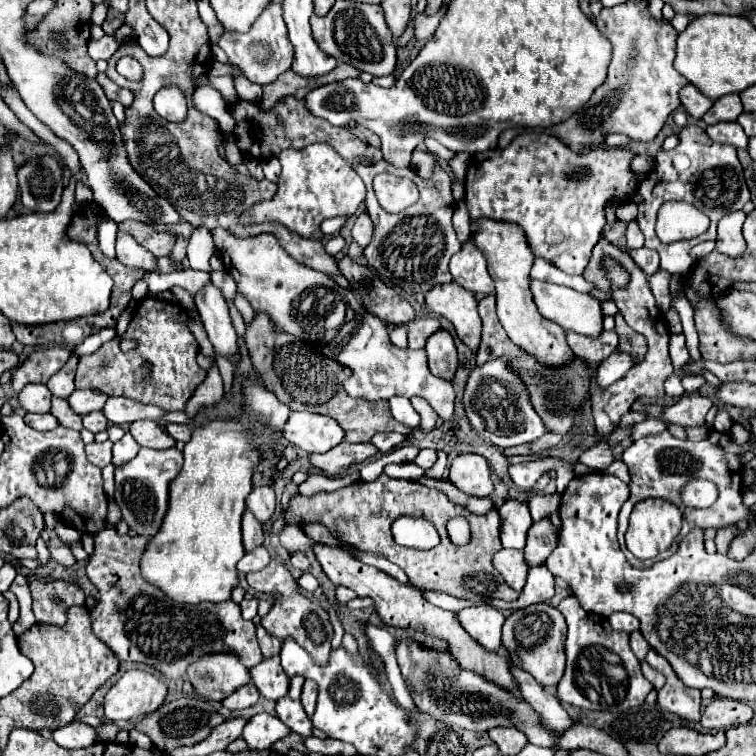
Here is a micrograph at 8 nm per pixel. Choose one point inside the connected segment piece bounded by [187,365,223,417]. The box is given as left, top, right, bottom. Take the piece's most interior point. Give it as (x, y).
(209, 394)

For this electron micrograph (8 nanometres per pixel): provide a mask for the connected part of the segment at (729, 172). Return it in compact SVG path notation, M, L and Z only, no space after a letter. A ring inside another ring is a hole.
M687 125L683 127L683 131L679 133L681 143L671 149L659 149L655 155L655 169L653 175L655 179L645 179L639 187L641 195L643 195L643 203L639 203L639 217L637 223L645 235L645 247L655 249L661 257L661 267L673 275L683 275L691 269L693 259L689 255L689 251L707 239L715 239L715 229L717 229L717 221L719 217L723 217L723 213L733 213L743 209L743 205L749 201L749 189L743 177L743 169L741 163L737 159L737 151L731 145L723 145L723 143L715 143L707 137L705 129L701 129L699 125ZM665 201L687 201L691 205L695 205L699 211L703 211L709 219L711 225L707 229L707 233L689 239L689 241L677 241L677 243L661 243L657 233L655 233L655 221L657 221L657 211Z

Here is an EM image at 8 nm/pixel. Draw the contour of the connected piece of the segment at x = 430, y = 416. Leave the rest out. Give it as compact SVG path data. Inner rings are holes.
M413 397L411 399L411 405L421 415L421 429L435 429L435 423L437 423L439 415L421 397Z

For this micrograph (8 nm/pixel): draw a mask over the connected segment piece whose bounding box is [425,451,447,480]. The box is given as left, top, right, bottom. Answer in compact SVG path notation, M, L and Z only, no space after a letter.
M444 451L437 452L437 461L425 471L425 477L431 479L441 479L447 466L447 454Z

